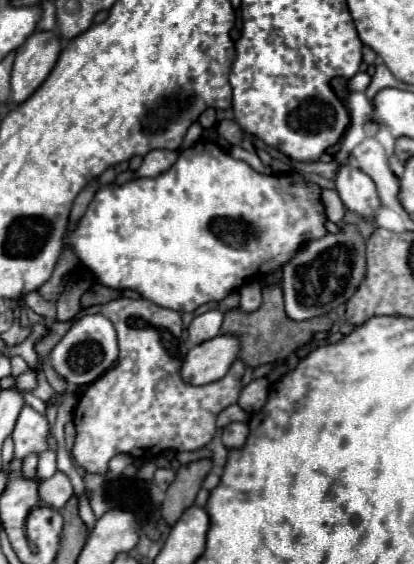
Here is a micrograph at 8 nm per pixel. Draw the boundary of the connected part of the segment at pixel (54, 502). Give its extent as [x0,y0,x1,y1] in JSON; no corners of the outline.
[39,471,71,509]

